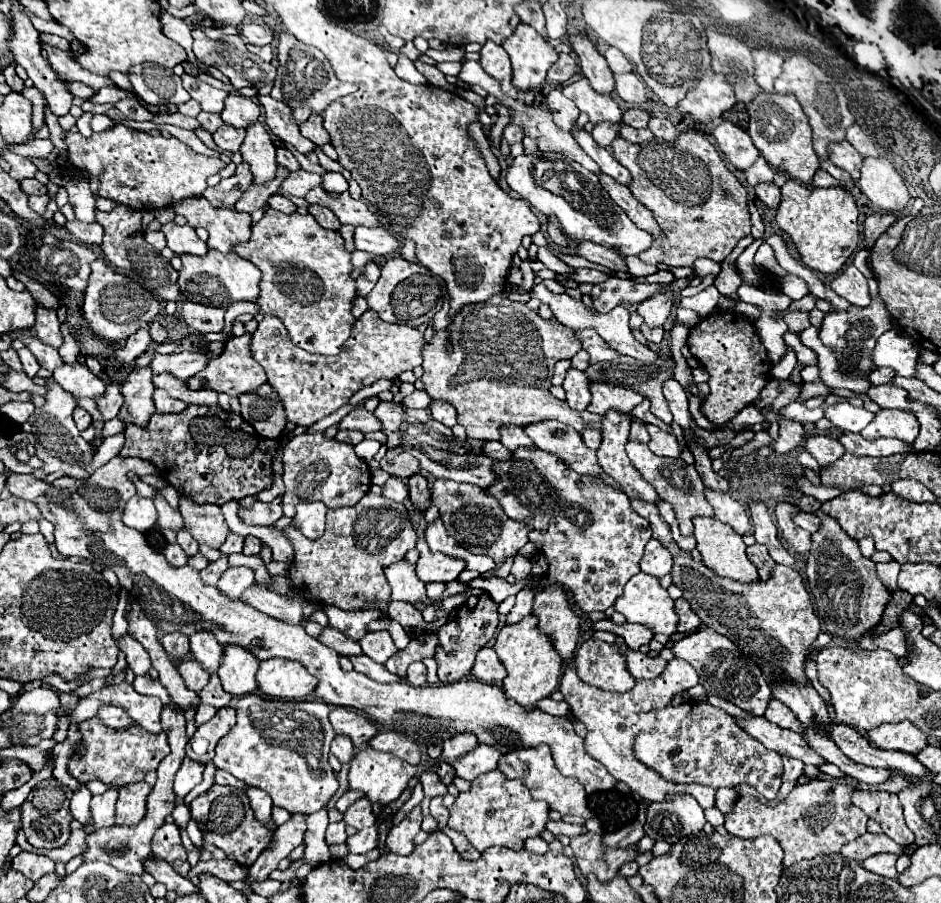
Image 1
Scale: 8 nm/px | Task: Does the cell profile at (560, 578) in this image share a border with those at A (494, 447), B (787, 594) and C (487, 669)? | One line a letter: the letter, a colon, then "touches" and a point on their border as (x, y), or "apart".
A: touches (505, 459)
B: touches (641, 516)
C: apart

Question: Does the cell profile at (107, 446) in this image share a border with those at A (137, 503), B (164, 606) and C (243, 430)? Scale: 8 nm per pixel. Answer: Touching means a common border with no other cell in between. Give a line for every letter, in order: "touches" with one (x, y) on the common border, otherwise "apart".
A: apart
B: touches (102, 465)
C: touches (123, 444)

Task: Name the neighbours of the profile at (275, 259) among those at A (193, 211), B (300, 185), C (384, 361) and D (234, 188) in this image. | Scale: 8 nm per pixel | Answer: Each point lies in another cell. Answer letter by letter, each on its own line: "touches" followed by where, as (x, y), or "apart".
A: touches (245, 240)
B: apart
C: touches (303, 348)
D: apart

